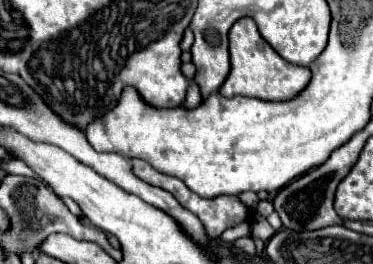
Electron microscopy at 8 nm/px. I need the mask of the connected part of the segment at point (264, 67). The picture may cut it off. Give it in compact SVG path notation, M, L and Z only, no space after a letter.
M240 18L232 28L230 28L230 74L226 82L220 86L220 94L224 96L252 96L260 100L290 100L294 98L300 90L310 80L310 72L304 66L296 66L280 58L266 40L262 40L256 24L252 18Z

